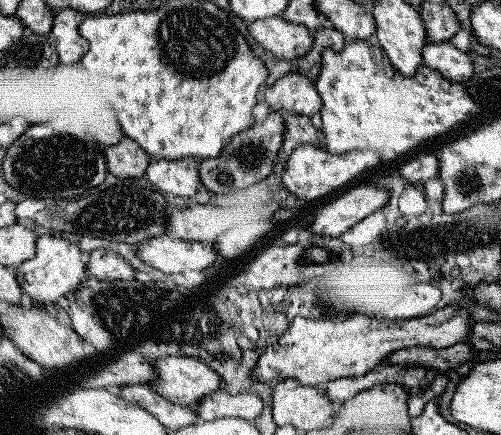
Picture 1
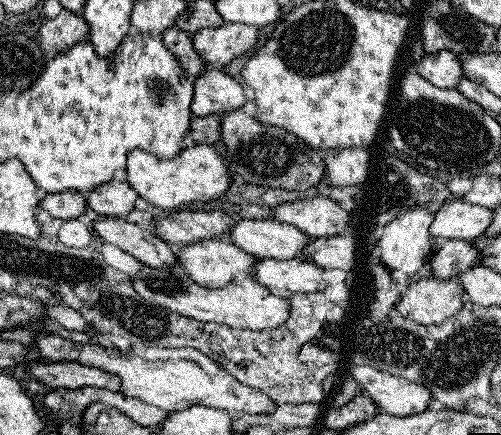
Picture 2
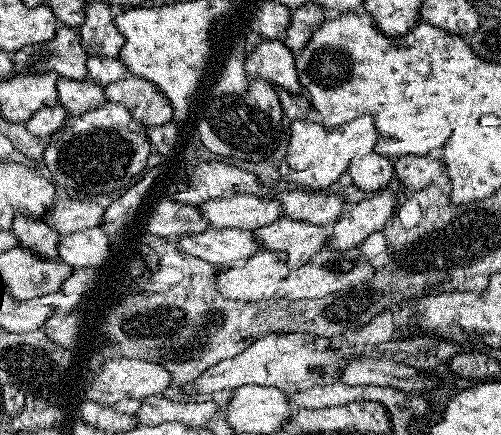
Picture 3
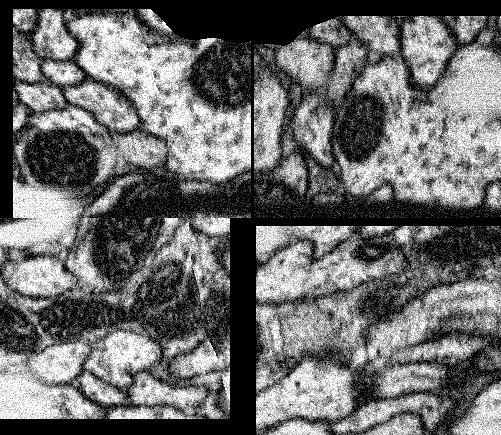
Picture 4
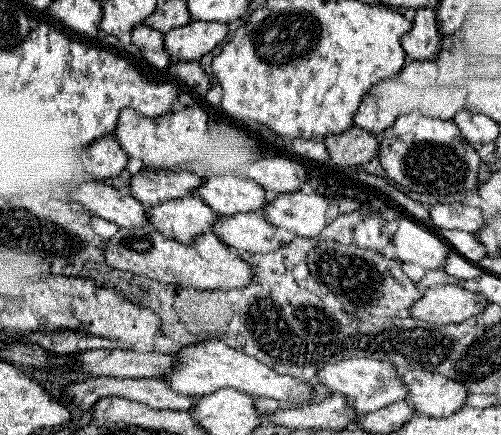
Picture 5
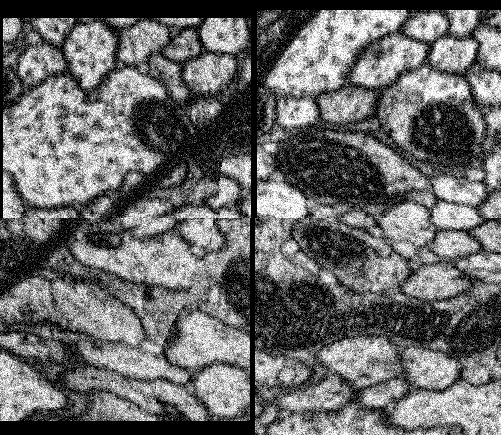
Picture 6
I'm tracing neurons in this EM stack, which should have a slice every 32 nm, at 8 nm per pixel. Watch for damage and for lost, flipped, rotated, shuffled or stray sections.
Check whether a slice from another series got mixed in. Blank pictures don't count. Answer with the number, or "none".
none

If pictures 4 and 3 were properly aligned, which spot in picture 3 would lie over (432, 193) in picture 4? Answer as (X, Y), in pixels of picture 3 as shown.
(422, 123)

